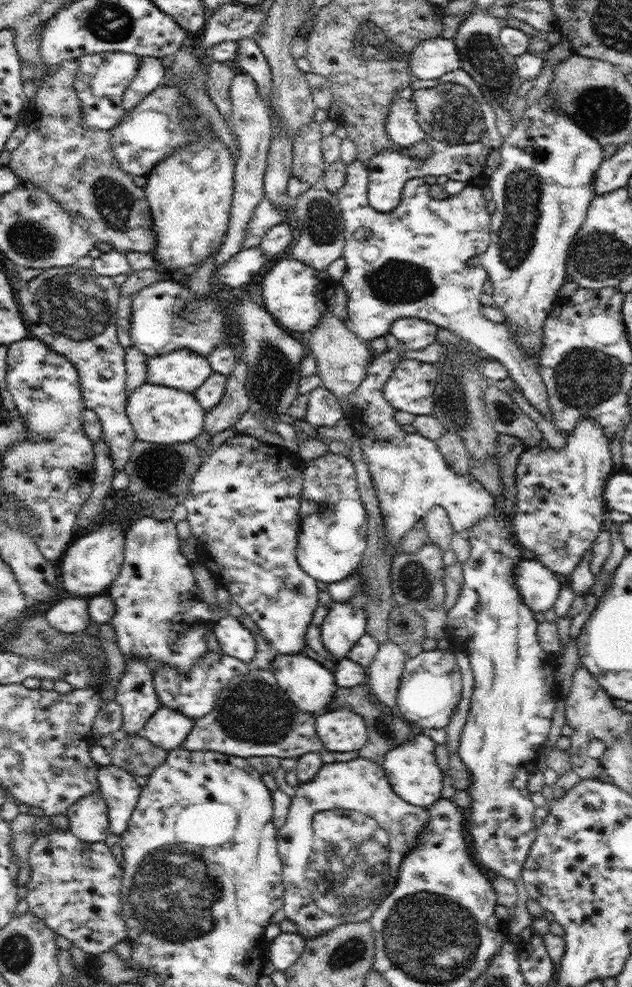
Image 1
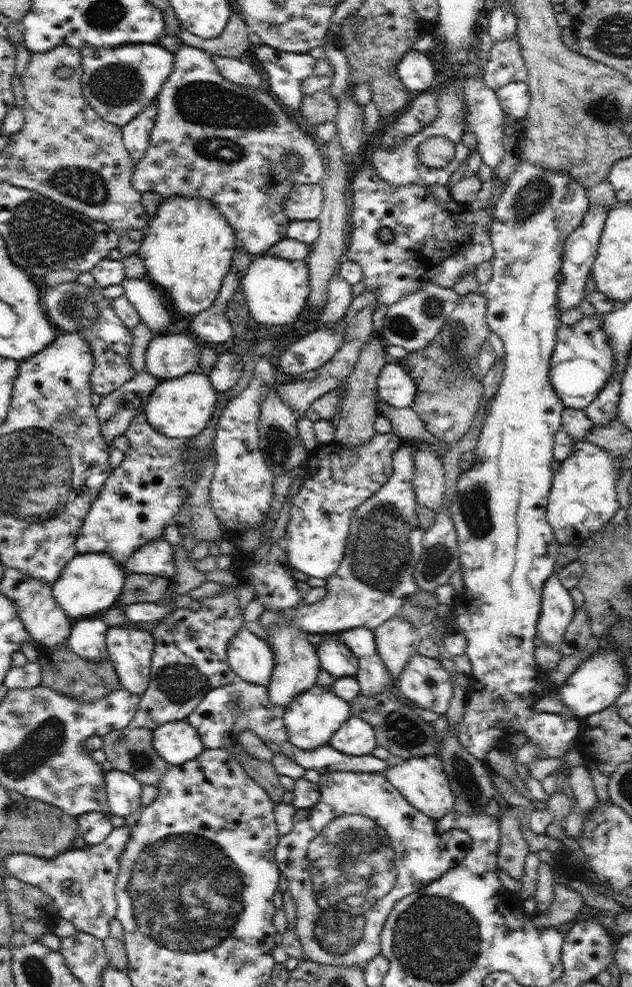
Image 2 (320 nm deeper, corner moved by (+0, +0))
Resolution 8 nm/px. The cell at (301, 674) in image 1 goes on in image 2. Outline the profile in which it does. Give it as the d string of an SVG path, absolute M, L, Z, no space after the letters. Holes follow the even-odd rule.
M319 685L300 694L290 706L284 707L283 721L289 741L302 750L314 750L329 744L332 735L346 722L351 714L351 703L342 700L330 687Z

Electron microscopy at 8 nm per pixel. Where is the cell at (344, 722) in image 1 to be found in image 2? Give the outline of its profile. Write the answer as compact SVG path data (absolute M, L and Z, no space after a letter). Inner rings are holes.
M350 716L329 742L336 750L350 756L372 755L377 747L373 726L363 718Z

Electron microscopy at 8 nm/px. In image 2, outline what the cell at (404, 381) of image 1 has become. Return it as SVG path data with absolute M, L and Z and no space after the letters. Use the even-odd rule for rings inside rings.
M396 361L388 362L378 376L378 398L396 408L412 407L417 391L412 376Z

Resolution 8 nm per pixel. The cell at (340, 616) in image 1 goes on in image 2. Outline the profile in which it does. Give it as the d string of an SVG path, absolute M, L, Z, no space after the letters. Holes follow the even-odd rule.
M324 633L325 638L316 648L321 668L335 676L356 676L359 660L356 655L340 640L337 633Z

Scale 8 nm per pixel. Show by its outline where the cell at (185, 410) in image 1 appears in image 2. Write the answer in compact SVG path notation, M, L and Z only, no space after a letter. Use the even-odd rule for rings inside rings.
M197 371L180 378L160 382L160 385L156 386L149 395L143 413L147 416L147 421L152 425L152 428L160 434L164 434L168 438L188 438L190 440L208 426L213 412L218 408L219 395L212 388L208 376Z

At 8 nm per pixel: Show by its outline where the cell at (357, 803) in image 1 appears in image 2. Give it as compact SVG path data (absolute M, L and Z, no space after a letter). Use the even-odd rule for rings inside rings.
M345 770L342 772L327 772L321 775L318 788L320 790L318 803L308 809L295 809L294 817L292 817L292 831L279 838L275 849L275 860L281 874L286 876L289 891L295 900L297 909L294 930L303 948L303 960L321 962L321 964L359 966L364 969L370 960L381 953L380 933L382 933L382 927L388 919L388 914L397 906L397 902L413 892L418 892L421 888L428 886L431 882L446 874L451 868L458 866L470 851L471 836L464 833L464 830L457 828L438 828L436 819L429 818L410 805L406 798L381 773L346 772Z

